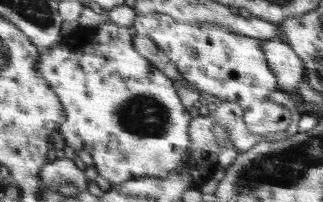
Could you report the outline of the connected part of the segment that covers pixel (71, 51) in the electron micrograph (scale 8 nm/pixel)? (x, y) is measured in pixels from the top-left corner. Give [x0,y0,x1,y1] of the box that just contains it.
[41,22,192,186]

